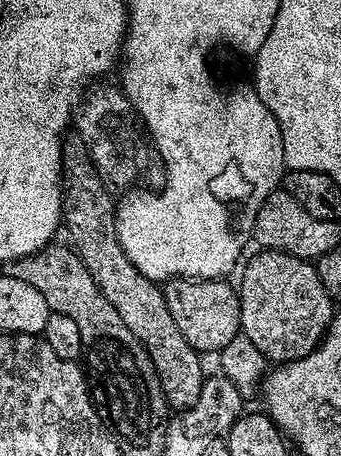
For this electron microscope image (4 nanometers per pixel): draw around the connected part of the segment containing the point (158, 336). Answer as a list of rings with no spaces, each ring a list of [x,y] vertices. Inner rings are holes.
[[[69,133],[61,140],[61,201],[63,204],[63,227],[73,238],[72,250],[83,261],[87,273],[101,290],[101,295],[115,305],[123,325],[135,333],[143,345],[147,357],[151,357],[159,385],[165,394],[165,402],[173,409],[184,409],[199,401],[199,389],[203,389],[207,372],[201,368],[202,356],[179,333],[171,309],[167,309],[164,290],[154,280],[143,277],[135,265],[123,253],[117,236],[115,199],[111,194],[89,152],[83,138]]]

